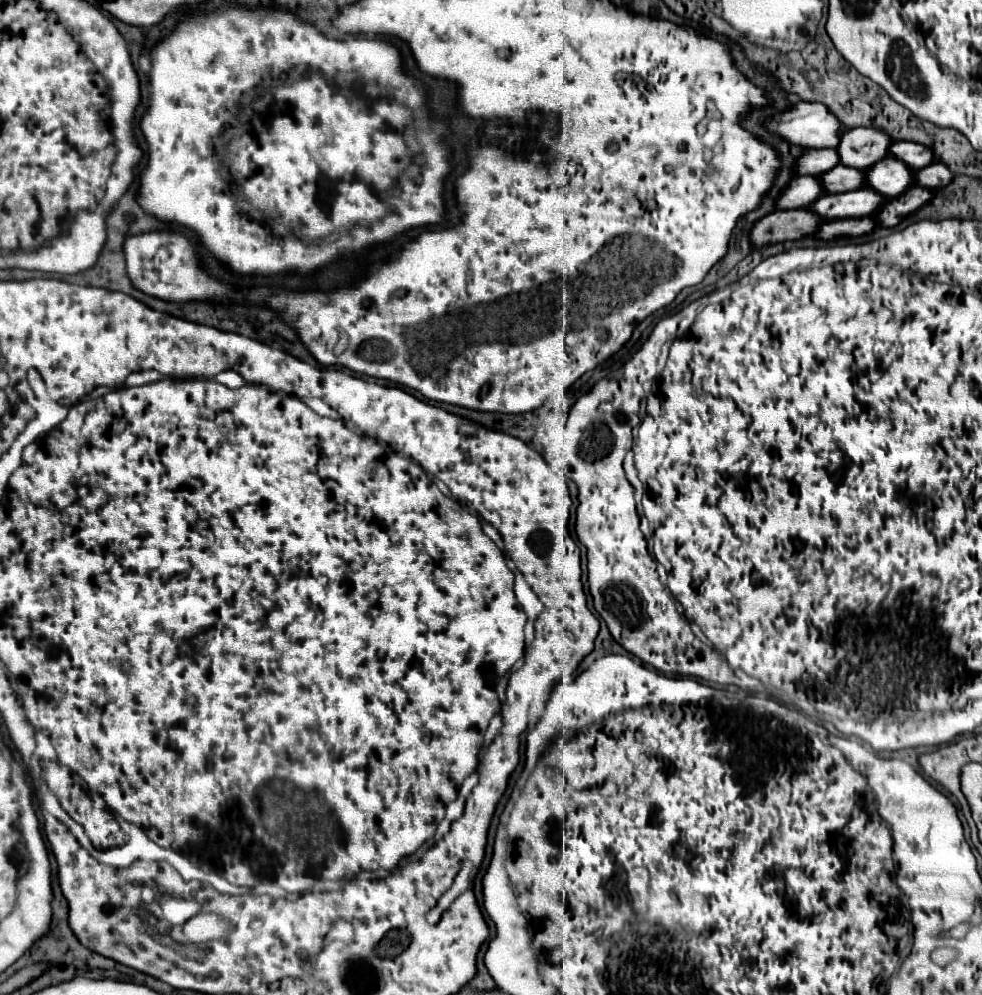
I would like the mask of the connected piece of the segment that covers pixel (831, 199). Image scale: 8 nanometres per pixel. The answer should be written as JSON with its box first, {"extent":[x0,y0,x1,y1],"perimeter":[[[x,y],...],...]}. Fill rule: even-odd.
{"extent":[807,187,885,221],"perimeter":[[[861,187],[857,191],[849,191],[849,193],[841,193],[841,195],[825,195],[819,201],[815,201],[813,205],[809,205],[807,209],[817,211],[817,215],[821,215],[825,221],[833,221],[833,219],[845,219],[845,217],[869,217],[873,215],[873,211],[877,211],[877,207],[881,207],[881,203],[885,203],[885,195],[877,195],[877,191],[873,191],[873,187]]]}

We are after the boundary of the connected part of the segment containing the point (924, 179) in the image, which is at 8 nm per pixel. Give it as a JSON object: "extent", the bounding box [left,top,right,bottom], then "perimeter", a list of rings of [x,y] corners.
{"extent":[915,161,955,189],"perimeter":[[[937,161],[925,169],[919,169],[915,175],[915,181],[917,181],[917,185],[927,187],[927,189],[941,189],[941,187],[949,185],[953,181],[953,177],[955,175],[951,173],[951,169],[945,163]]]}

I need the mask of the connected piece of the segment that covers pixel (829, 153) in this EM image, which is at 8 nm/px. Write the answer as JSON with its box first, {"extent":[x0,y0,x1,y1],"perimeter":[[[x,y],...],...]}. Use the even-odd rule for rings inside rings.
{"extent":[797,149,839,175],"perimeter":[[[807,149],[797,161],[799,175],[823,175],[839,165],[839,155],[835,149]]]}

